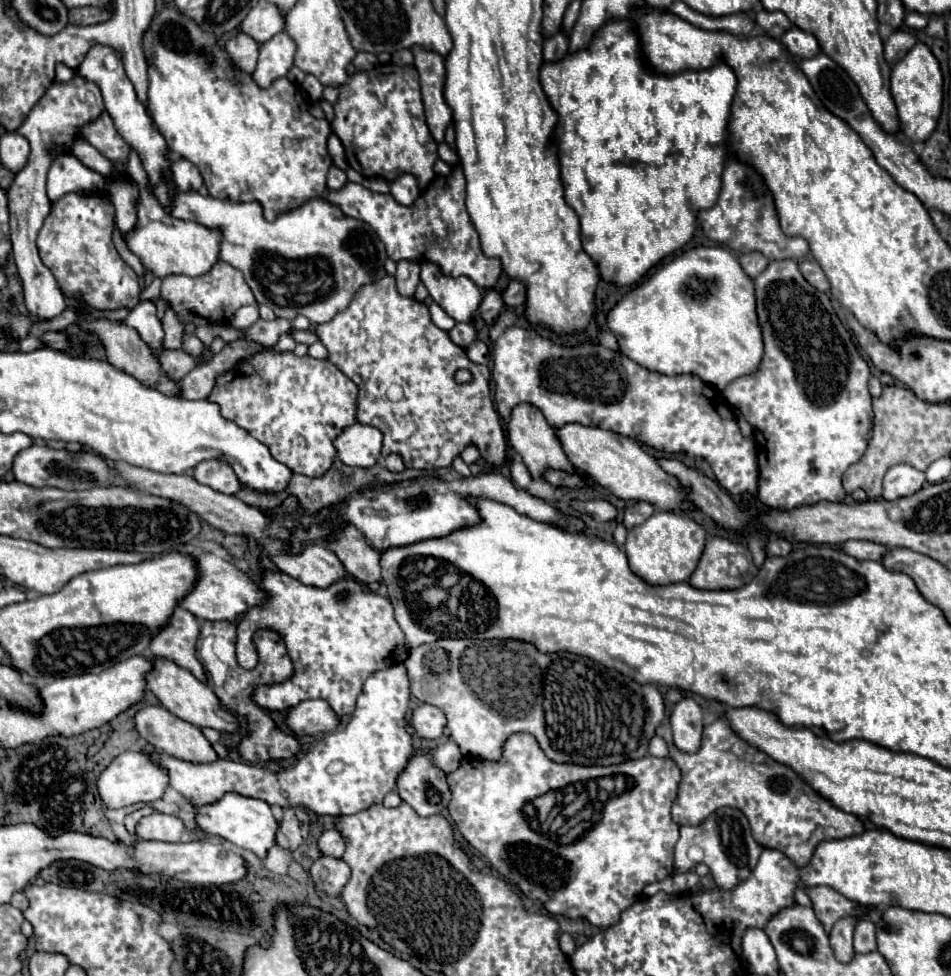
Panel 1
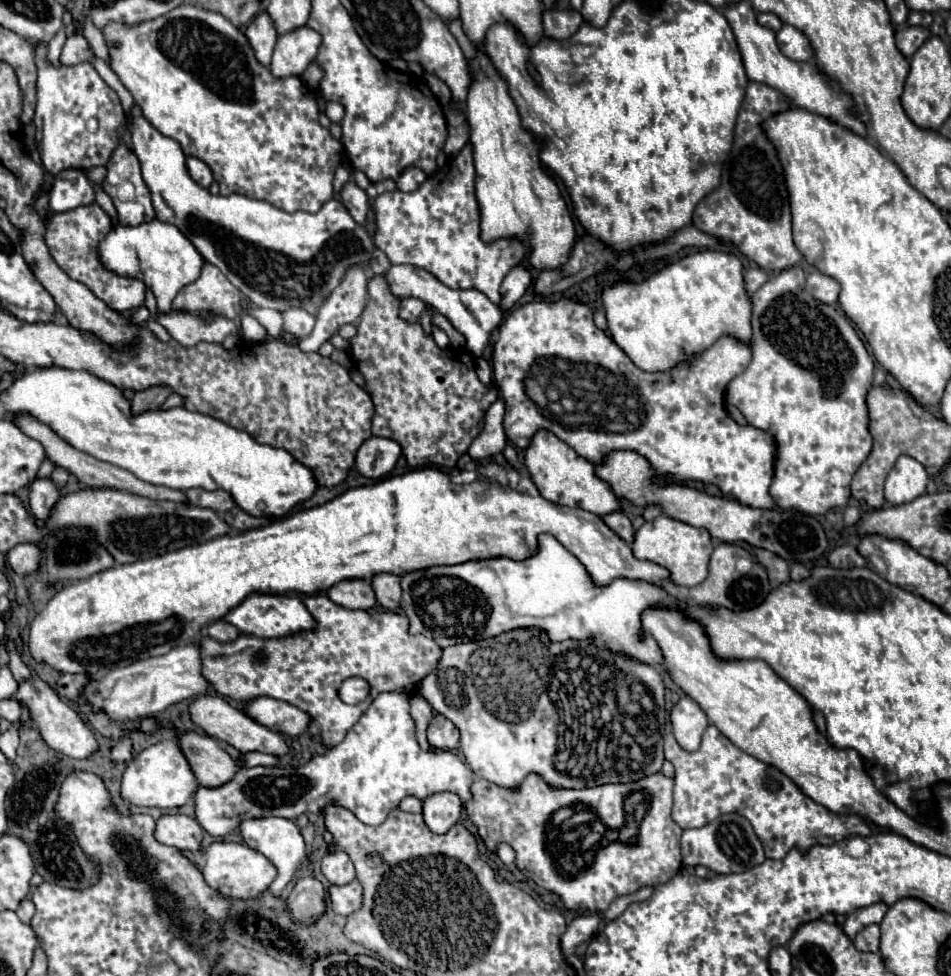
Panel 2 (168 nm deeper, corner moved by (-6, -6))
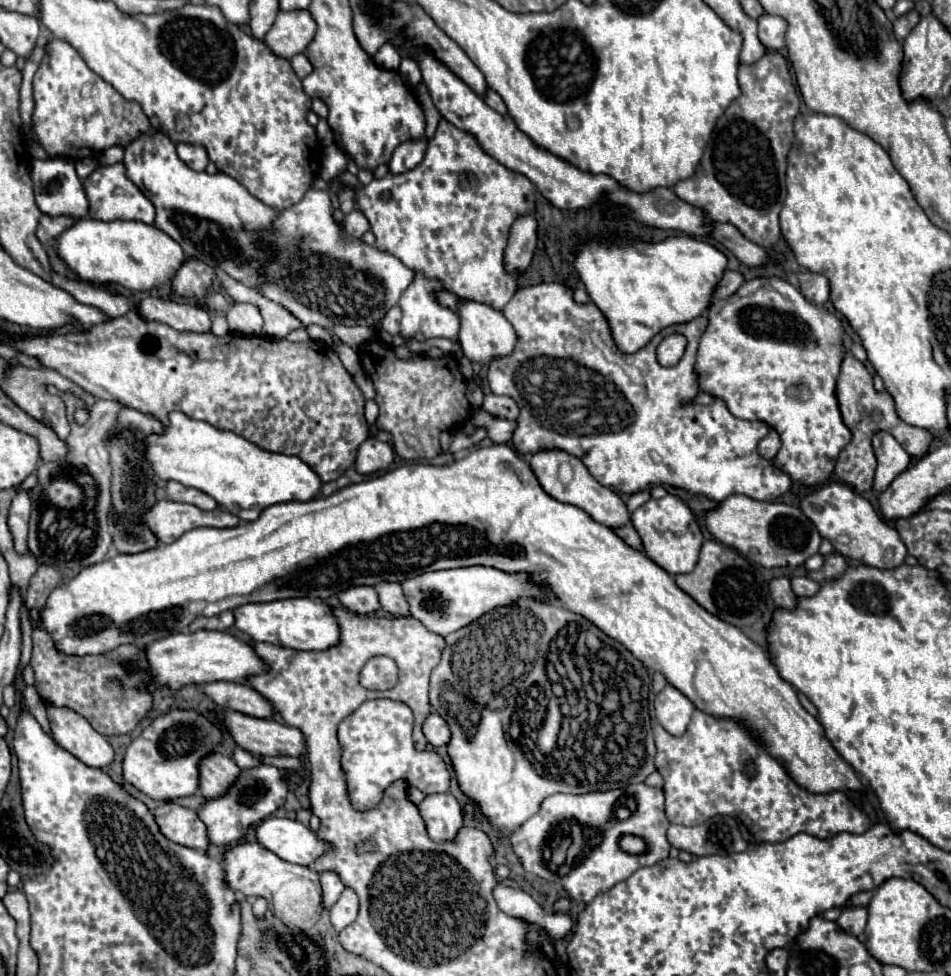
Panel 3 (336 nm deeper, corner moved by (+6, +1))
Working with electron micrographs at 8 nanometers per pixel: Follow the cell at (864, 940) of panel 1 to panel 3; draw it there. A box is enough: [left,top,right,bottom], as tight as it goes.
[838,908,868,936]

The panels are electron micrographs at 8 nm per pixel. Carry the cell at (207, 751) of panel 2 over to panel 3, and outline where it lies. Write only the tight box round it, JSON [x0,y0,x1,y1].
[200,752,240,798]

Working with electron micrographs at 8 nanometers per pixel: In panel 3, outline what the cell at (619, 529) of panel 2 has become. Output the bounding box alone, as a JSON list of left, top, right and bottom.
[614,524,642,550]

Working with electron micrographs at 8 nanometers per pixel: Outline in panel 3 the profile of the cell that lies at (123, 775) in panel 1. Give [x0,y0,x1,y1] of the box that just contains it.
[122,710,222,800]

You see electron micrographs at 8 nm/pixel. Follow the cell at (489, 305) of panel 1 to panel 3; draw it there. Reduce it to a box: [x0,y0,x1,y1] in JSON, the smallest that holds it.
[504,216,536,274]

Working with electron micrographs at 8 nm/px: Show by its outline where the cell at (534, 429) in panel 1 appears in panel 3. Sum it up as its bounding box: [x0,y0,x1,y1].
[528,450,630,528]

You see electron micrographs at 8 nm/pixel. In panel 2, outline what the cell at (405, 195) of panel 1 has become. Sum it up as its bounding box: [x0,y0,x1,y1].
[396,167,426,191]

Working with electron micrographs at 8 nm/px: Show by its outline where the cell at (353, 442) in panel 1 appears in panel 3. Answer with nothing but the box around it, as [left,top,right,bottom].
[356,438,394,474]

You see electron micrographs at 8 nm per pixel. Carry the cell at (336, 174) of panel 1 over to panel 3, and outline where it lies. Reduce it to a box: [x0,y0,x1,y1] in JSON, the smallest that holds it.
[344,210,370,238]

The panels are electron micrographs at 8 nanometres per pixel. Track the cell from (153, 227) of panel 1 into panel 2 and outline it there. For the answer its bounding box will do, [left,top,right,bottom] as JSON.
[96,219,204,313]

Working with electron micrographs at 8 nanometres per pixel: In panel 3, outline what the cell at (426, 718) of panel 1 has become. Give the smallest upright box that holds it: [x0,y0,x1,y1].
[422,712,450,746]

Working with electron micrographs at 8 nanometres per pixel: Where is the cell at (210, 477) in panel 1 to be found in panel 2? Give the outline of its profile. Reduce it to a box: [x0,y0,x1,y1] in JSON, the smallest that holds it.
[186,489,234,513]

